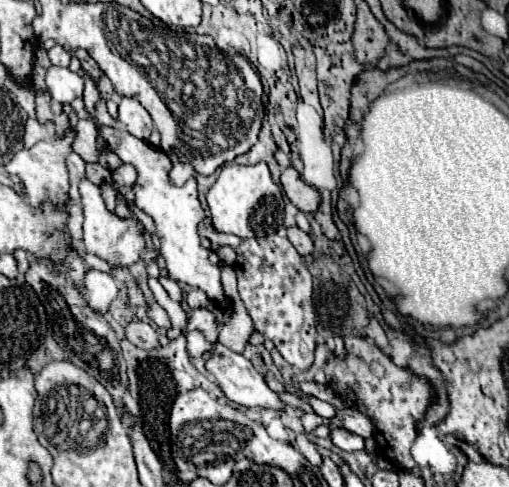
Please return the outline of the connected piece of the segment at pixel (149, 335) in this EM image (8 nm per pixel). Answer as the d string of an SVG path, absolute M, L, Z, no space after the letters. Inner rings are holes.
M132 321L132 323L126 327L126 337L128 337L130 341L134 341L134 345L138 345L140 349L160 347L156 329L154 329L152 325L148 325L148 323L142 323L142 321Z

